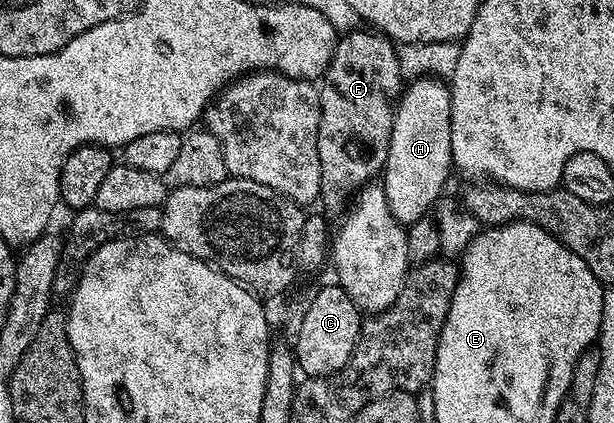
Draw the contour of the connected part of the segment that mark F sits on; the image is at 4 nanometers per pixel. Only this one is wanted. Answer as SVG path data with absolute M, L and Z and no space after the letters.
M359 27L337 38L332 59L322 72L317 86L322 114L316 139L322 172L320 201L334 213L343 212L342 204L351 200L355 187L377 178L386 168L394 111L404 85L399 56L395 42L385 33Z

